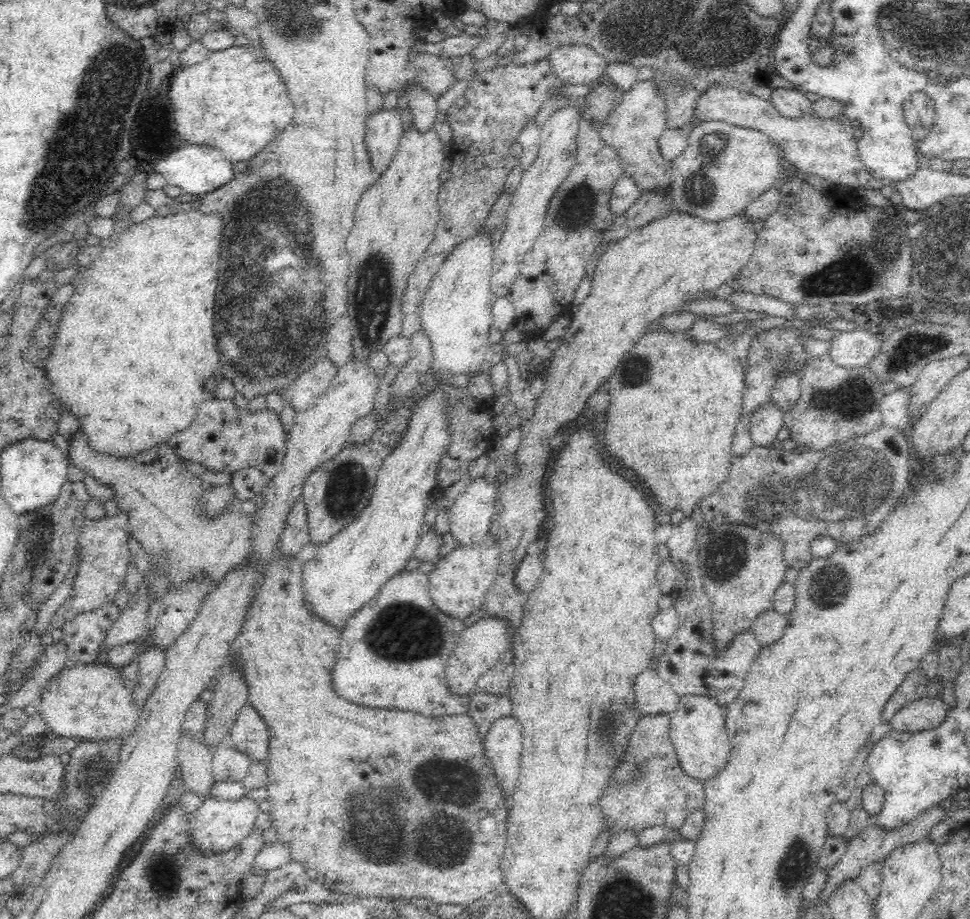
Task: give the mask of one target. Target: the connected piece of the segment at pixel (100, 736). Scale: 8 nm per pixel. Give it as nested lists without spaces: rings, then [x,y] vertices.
[[[76,663],[67,668],[62,668],[52,679],[46,688],[42,690],[38,711],[47,726],[47,732],[60,737],[78,738],[84,741],[101,741],[109,743],[114,738],[126,742],[134,728],[138,726],[138,716],[141,710],[134,705],[132,689],[126,688],[122,681],[122,673],[117,667],[110,667],[108,664],[81,664]]]

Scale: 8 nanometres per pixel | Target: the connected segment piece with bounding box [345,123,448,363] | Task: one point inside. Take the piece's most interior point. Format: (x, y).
(396, 218)

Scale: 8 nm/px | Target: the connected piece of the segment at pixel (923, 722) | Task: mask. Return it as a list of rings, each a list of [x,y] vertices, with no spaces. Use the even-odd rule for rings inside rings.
[[[926,694],[902,706],[889,720],[891,727],[900,732],[920,732],[936,728],[948,714],[949,705],[939,696]]]

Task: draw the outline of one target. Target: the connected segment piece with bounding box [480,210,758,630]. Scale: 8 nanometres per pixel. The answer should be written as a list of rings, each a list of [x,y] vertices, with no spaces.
[[[674,210],[640,228],[630,229],[630,234],[626,238],[604,247],[605,252],[594,269],[590,295],[577,308],[571,310],[570,324],[561,336],[558,348],[553,351],[554,358],[550,360],[547,373],[542,378],[542,392],[536,400],[534,414],[530,416],[528,424],[522,426],[522,442],[514,457],[518,463],[518,472],[514,476],[508,475],[506,482],[497,486],[496,507],[488,538],[498,544],[500,550],[498,578],[494,579],[493,585],[482,602],[480,609],[485,612],[484,614],[510,620],[512,630],[518,628],[518,624],[522,622],[526,594],[518,592],[512,580],[514,580],[518,562],[522,558],[526,559],[528,546],[536,542],[538,529],[546,517],[542,485],[546,464],[553,458],[550,440],[560,428],[576,420],[586,406],[588,396],[596,392],[602,380],[606,380],[614,372],[620,356],[624,356],[628,348],[636,344],[646,331],[657,330],[660,327],[659,318],[662,315],[672,314],[680,306],[698,298],[710,299],[710,296],[722,285],[728,284],[728,280],[738,274],[742,266],[750,262],[757,231],[756,225],[746,219],[744,212],[714,222],[690,215],[686,211]]]

